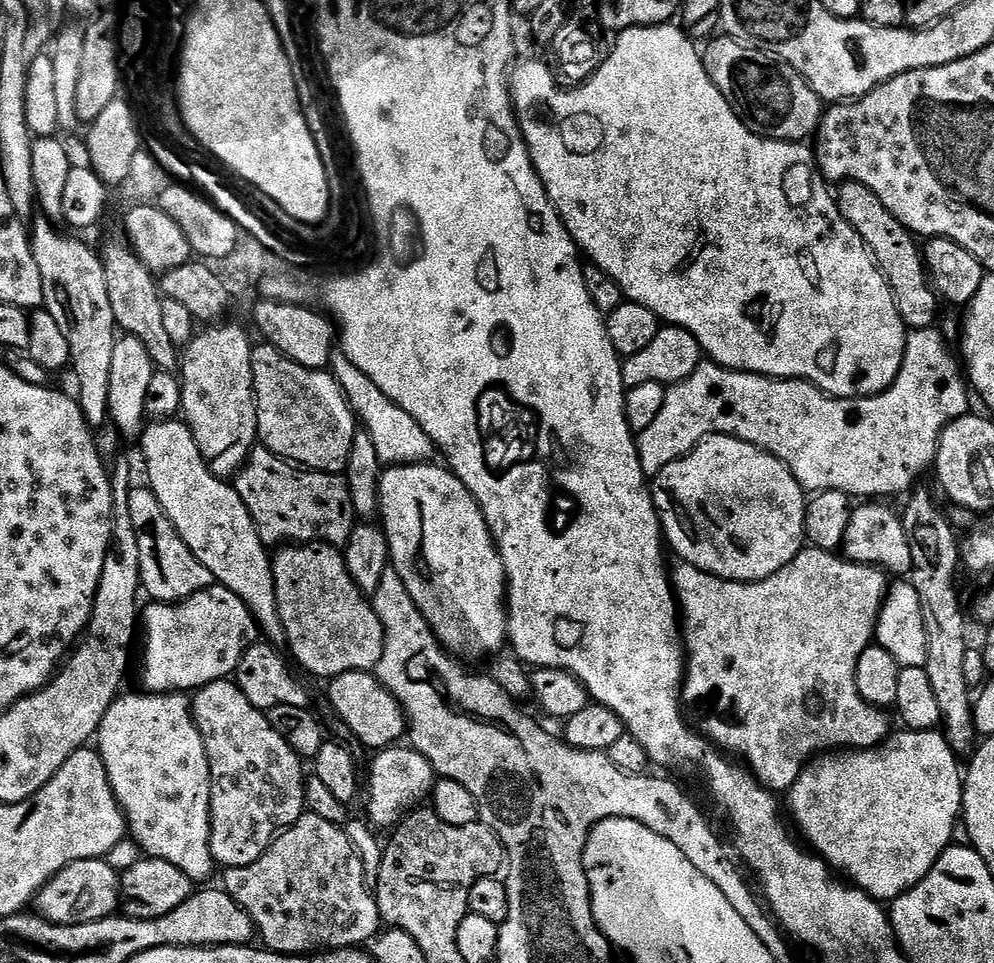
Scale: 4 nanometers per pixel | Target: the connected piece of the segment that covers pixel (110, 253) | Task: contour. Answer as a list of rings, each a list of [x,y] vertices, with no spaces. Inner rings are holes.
[[[127,243],[108,244],[102,248],[104,273],[106,274],[106,290],[110,296],[110,310],[114,310],[116,327],[121,333],[138,338],[142,346],[146,346],[146,354],[150,354],[153,369],[162,372],[176,372],[182,363],[178,345],[170,342],[162,323],[161,295],[158,280],[149,272]]]

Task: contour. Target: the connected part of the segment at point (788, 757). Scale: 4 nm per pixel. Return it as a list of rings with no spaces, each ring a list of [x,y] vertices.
[[[805,547],[790,561],[785,568],[764,580],[737,582],[721,580],[695,568],[693,564],[677,563],[677,568],[671,573],[670,579],[682,613],[682,639],[686,649],[686,671],[682,685],[682,704],[686,709],[687,719],[701,736],[712,741],[717,748],[733,757],[739,758],[749,772],[764,785],[777,794],[787,793],[794,786],[804,765],[817,754],[829,750],[863,750],[875,748],[889,739],[887,711],[868,704],[858,694],[856,685],[856,667],[858,658],[873,643],[876,635],[876,620],[880,617],[880,606],[884,603],[886,591],[885,573],[873,568],[870,564],[856,564],[844,559],[843,555],[823,552],[821,548]]]

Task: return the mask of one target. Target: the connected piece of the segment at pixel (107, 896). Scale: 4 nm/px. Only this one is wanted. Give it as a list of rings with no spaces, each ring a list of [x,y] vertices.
[[[103,858],[68,864],[42,886],[36,895],[34,908],[40,919],[49,920],[51,924],[89,924],[104,920],[107,916],[115,916],[120,908],[120,876]]]

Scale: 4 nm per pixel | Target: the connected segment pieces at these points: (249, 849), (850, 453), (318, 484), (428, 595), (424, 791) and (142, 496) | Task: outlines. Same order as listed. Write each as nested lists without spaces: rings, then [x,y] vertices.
[[[231,679],[210,682],[191,697],[190,703],[192,717],[206,746],[206,758],[212,775],[210,850],[213,861],[224,868],[250,866],[250,862],[258,862],[258,858],[262,858],[279,833],[305,815],[306,775],[300,765],[303,764],[302,758],[289,746],[286,738],[282,738],[282,734],[270,726],[267,715],[255,708],[250,698],[246,698],[246,694],[242,694],[242,690]]]
[[[933,326],[909,331],[908,345],[904,351],[904,361],[900,367],[898,378],[885,392],[879,392],[877,396],[861,396],[859,398],[829,396],[822,389],[815,388],[809,380],[778,380],[775,376],[759,376],[757,372],[733,372],[732,369],[724,368],[721,364],[702,362],[694,370],[694,374],[690,374],[690,378],[671,385],[667,389],[665,401],[662,402],[662,410],[658,411],[657,418],[654,419],[654,422],[651,422],[650,426],[647,426],[644,432],[639,433],[636,441],[636,449],[640,455],[640,465],[642,466],[645,477],[651,478],[658,475],[662,469],[670,466],[670,462],[682,459],[687,452],[692,451],[693,448],[697,448],[700,442],[706,439],[707,436],[733,436],[739,440],[750,442],[759,448],[765,448],[771,456],[777,456],[779,460],[783,460],[789,470],[794,474],[796,481],[802,485],[805,493],[808,494],[818,492],[845,492],[850,498],[857,498],[856,496],[864,496],[860,498],[888,498],[884,496],[896,496],[899,492],[904,491],[904,493],[907,493],[917,483],[915,480],[927,468],[929,471],[935,465],[936,455],[938,454],[938,442],[940,441],[940,435],[945,426],[951,420],[957,420],[958,418],[967,416],[970,412],[970,408],[968,408],[968,392],[970,393],[970,388],[966,383],[965,373],[962,371],[958,360],[958,365],[956,365],[956,360],[952,357],[952,352],[948,349],[948,344],[944,341],[944,336],[938,329],[939,327]]]
[[[263,446],[253,448],[248,461],[234,477],[234,487],[266,546],[281,542],[295,542],[300,546],[313,542],[343,546],[348,543],[358,520],[352,511],[350,490],[343,475],[293,466]]]
[[[436,462],[388,466],[380,473],[378,516],[384,519],[382,527],[388,539],[391,567],[395,568],[398,578],[406,582],[414,606],[418,606],[441,645],[453,657],[465,661],[499,653],[508,639],[504,567],[484,510],[478,506],[468,487],[451,470],[444,466],[439,468]]]
[[[390,746],[381,749],[370,766],[370,778],[366,780],[366,796],[368,792],[369,821],[375,827],[391,829],[408,813],[411,813],[423,799],[431,795],[436,775],[424,755],[410,747]]]
[[[147,486],[133,487],[129,491],[128,501],[130,502],[130,522],[134,526],[134,538],[138,538],[138,562],[140,563],[140,582],[143,591],[147,595],[149,592],[155,603],[176,604],[180,600],[185,600],[202,590],[213,587],[214,581],[210,570],[206,570],[206,566],[202,566],[202,562],[198,562],[198,558],[194,558],[190,546],[186,546],[186,542],[182,542],[182,538],[174,530],[170,518],[166,518],[166,512],[162,510],[152,489]]]

